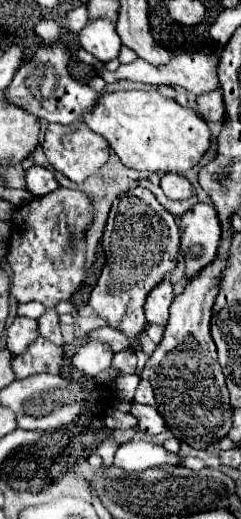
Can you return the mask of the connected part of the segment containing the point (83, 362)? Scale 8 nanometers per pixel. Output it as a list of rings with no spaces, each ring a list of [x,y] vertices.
[[[89,342],[89,344],[83,344],[77,350],[71,364],[75,368],[81,368],[85,372],[85,376],[97,376],[97,374],[101,374],[103,370],[109,368],[111,356],[113,356],[113,352],[105,344]]]

